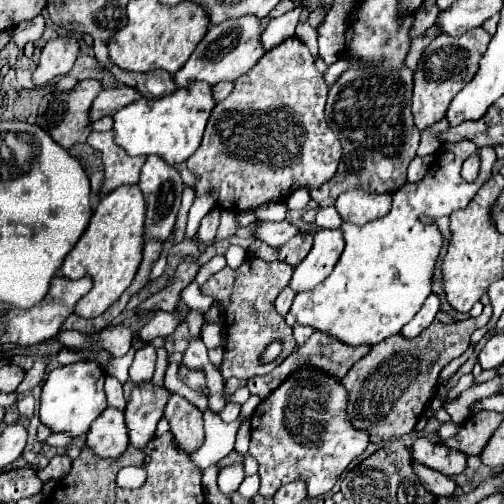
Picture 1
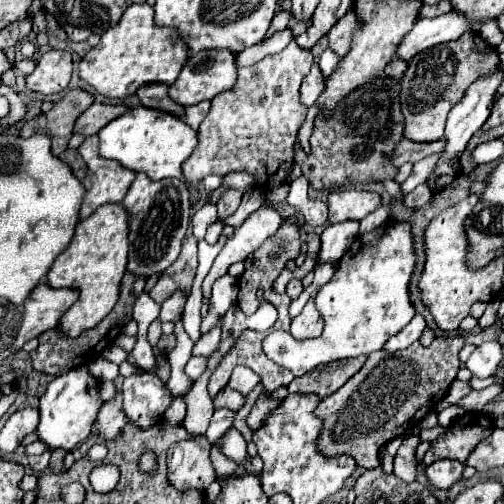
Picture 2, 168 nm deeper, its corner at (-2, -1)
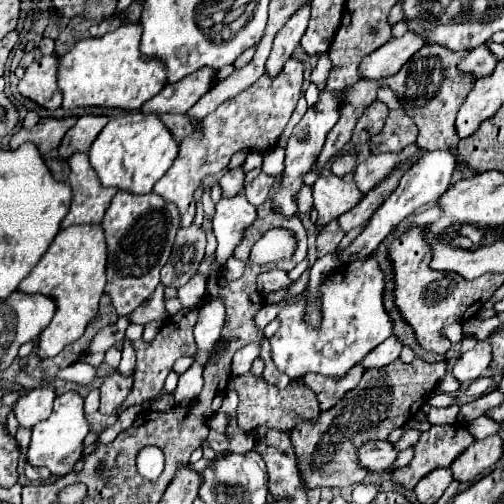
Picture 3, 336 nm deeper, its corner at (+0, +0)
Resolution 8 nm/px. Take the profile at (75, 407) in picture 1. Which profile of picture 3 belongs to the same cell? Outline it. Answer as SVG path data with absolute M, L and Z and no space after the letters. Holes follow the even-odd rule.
M65 392L57 396L53 412L47 420L33 426L31 444L27 448L27 464L45 466L53 476L65 476L73 472L75 464L83 456L83 440L89 432L89 422L83 412L83 398L77 392Z

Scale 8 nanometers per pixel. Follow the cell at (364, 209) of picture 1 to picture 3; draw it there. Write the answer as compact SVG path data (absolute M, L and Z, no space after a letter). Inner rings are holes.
M329 174L327 178L319 178L313 184L315 210L319 212L317 226L325 226L331 220L339 218L341 214L351 210L361 198L363 194L353 184L347 184L333 174Z

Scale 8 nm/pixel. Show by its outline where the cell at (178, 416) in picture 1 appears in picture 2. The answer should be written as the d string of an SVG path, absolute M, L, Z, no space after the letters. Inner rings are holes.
M191 435L185 441L171 445L167 455L169 481L179 489L207 489L215 479L211 467L211 443L205 435Z

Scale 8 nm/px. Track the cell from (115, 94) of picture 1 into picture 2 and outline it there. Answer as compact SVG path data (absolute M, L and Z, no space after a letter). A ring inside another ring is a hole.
M93 103L75 123L75 133L95 135L101 127L105 127L115 117L123 115L129 107L127 105L111 105L111 103Z

